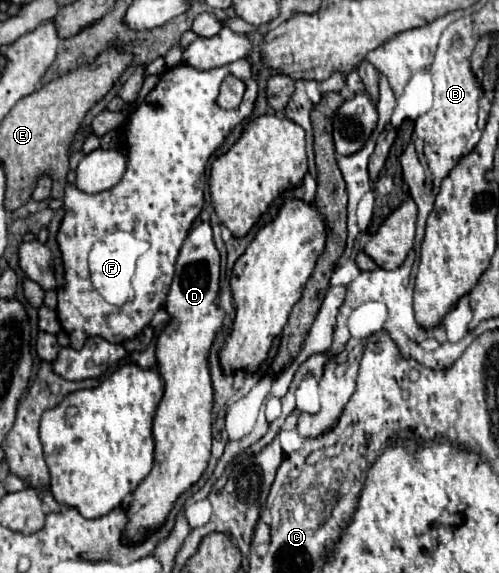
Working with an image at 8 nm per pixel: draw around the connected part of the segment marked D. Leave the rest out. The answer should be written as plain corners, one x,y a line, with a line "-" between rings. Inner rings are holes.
209,222
197,224
183,248
177,256
175,278
171,282
165,310
171,314
167,328
161,332
157,340
157,370
165,382
165,394
153,418
153,438
155,438
155,462
151,474
137,486
129,500
129,536
145,536
145,532
157,532
161,524
165,524
169,512
173,510
177,498
187,492
205,472
211,456
211,402
213,402
213,386
209,378
207,356
217,332
223,326
223,310
217,308
217,292
219,292
219,252
213,244
213,231

